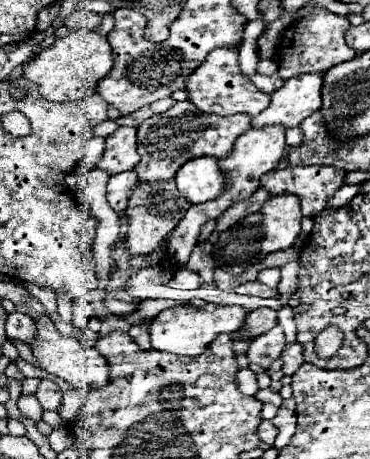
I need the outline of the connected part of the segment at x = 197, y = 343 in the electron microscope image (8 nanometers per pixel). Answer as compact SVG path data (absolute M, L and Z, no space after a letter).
M207 303L201 309L195 309L193 305L181 305L161 311L159 317L151 323L149 335L151 345L157 351L167 351L173 355L199 355L217 335L221 333L235 333L243 327L243 321L247 317L247 311L243 307L223 307L223 305L211 305Z

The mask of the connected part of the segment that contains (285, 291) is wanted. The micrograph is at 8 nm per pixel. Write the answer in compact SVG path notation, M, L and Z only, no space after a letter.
M293 259L281 267L281 283L277 287L281 297L289 299L297 291L297 273L299 273L299 261L297 259Z

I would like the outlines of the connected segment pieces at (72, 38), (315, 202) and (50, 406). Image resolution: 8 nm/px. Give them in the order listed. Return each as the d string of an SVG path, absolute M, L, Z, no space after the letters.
M77 29L71 31L63 39L55 39L55 43L43 49L27 67L25 77L39 85L39 91L49 101L77 101L95 93L99 79L103 79L113 67L111 45L107 37L97 31Z
M283 167L273 169L261 177L261 187L265 187L271 195L293 193L301 201L301 209L305 217L315 217L327 205L327 201L335 195L339 187L343 187L345 171L337 167Z
M43 379L39 383L35 397L39 399L39 403L45 411L57 411L61 405L61 389L49 379Z

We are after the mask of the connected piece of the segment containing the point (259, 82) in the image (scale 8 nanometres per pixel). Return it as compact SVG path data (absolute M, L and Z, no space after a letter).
M253 75L251 81L253 81L261 91L265 91L265 93L273 93L273 91L277 91L277 89L285 83L285 81L281 81L281 77L277 77L277 75L271 75L271 77Z

